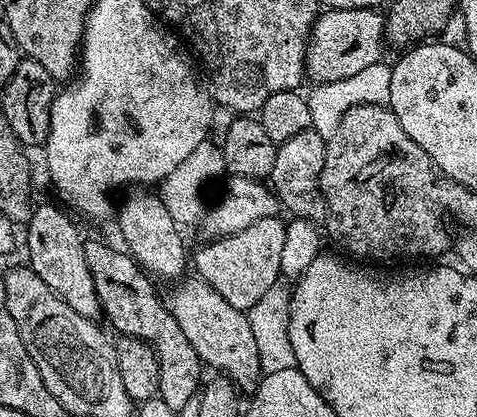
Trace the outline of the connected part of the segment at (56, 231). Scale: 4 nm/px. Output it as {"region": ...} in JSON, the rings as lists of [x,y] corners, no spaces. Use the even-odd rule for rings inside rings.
{"region":[[[41,203],[35,206],[31,219],[24,224],[26,231],[26,255],[28,265],[52,289],[68,309],[76,309],[80,317],[97,320],[102,315],[100,297],[96,297],[96,285],[92,273],[88,273],[88,261],[84,257],[86,243],[78,232],[78,227],[54,203]]]}

